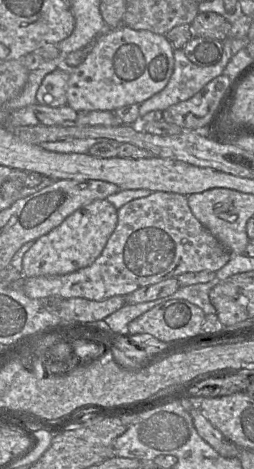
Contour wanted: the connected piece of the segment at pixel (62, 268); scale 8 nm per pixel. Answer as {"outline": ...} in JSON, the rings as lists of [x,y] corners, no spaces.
{"outline":[[[95,200],[73,212],[59,226],[39,237],[23,257],[25,277],[66,275],[90,266],[102,253],[117,225],[117,209],[107,200]]]}

